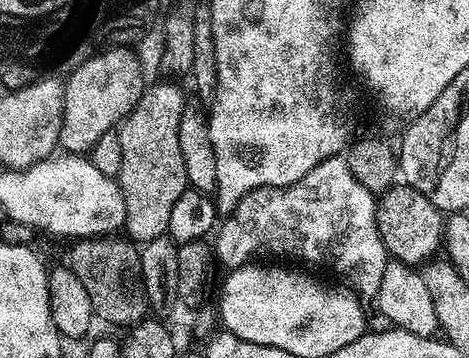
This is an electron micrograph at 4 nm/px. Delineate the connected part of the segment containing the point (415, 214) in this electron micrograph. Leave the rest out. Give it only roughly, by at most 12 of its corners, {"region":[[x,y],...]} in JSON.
{"region":[[405,184],[374,215],[393,261],[417,267],[442,246],[443,211]]}

